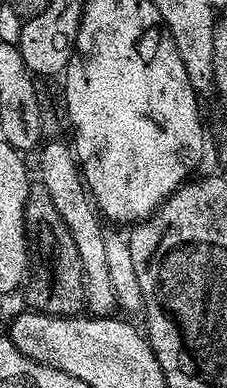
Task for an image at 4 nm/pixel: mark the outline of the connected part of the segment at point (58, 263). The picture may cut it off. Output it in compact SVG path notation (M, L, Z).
M39 181L34 182L29 189L29 200L25 206L25 225L26 228L33 229L36 223L45 223L37 231L37 243L35 239L35 247L42 251L49 258L50 271L41 267L37 271L37 275L41 279L45 279L50 275L53 280L49 283L49 291L29 291L25 295L25 299L30 308L34 311L40 311L43 315L67 315L77 317L82 314L83 308L86 306L85 301L85 276L81 273L81 264L77 262L77 253L73 250L73 238L71 233L66 229L65 223L59 217L59 209L55 209L55 201L51 201L51 197L47 193L47 189Z

